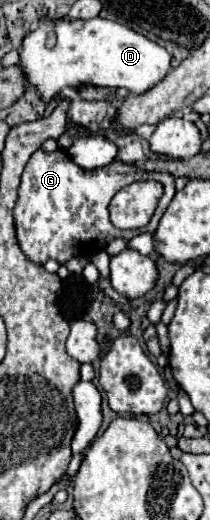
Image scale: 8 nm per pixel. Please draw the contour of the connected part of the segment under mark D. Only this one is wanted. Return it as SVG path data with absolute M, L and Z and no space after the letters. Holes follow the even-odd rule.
M92 18L92 20L42 20L40 28L32 38L24 38L20 50L20 66L30 84L40 90L42 100L52 100L60 96L62 88L78 88L80 84L126 88L130 92L142 94L156 86L168 72L170 60L166 48L148 40L146 36L118 24L114 20ZM54 32L58 42L54 48L46 48L46 36Z

